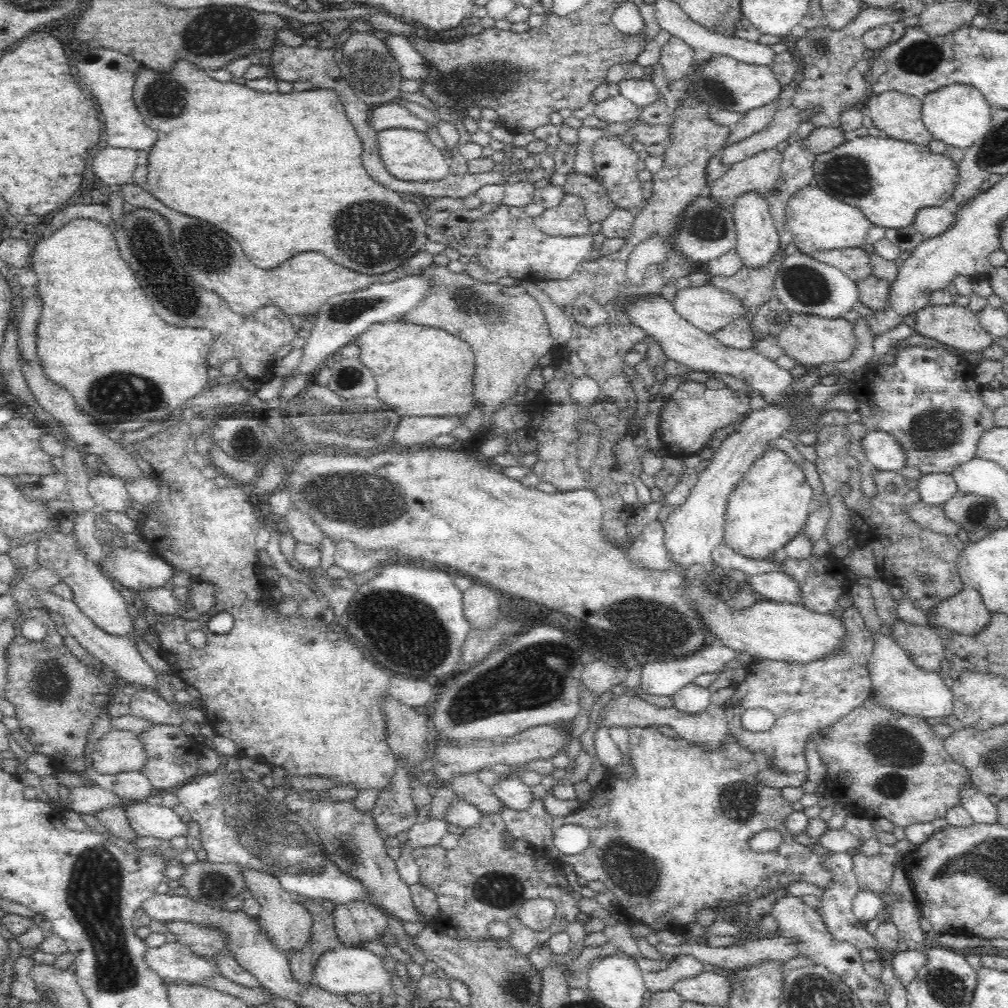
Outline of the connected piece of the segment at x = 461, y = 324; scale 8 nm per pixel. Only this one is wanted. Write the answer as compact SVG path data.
M448 267L431 268L437 276L439 287L436 292L428 295L416 308L405 312L401 318L412 324L422 324L443 328L450 334L460 336L473 349L475 355L475 375L473 378L474 396L482 402L484 410L483 425L492 428L492 412L500 406L513 403L512 396L518 393L518 388L524 386L528 373L537 367L538 360L555 346L550 334L549 324L539 302L521 286L500 286L500 284L484 284L475 276L467 276L464 272L455 274Z

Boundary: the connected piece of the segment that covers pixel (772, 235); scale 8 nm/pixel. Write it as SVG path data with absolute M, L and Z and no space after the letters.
M742 192L731 206L731 212L737 235L735 248L744 262L743 266L759 268L772 261L774 256L779 254L779 235L764 195L757 192Z

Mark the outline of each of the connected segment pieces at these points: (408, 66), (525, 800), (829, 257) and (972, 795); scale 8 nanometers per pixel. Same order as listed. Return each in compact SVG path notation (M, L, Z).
M391 34L385 43L388 45L392 56L401 64L401 73L404 78L423 80L431 71L431 66L427 60L405 36Z
M502 776L490 786L490 789L506 807L512 810L524 810L533 800L530 786L526 785L520 776L509 778Z
M868 246L844 248L828 252L814 252L812 259L826 262L826 264L838 268L849 280L857 283L874 276L869 261L870 253L871 250Z
M972 782L962 784L960 804L968 811L974 823L995 824L998 821L996 805L988 799L988 794L974 786Z

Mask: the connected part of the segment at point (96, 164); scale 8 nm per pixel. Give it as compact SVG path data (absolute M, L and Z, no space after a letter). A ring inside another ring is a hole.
M102 144L92 160L93 174L105 184L120 185L132 178L137 166L137 150Z

